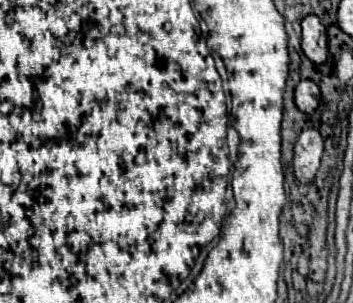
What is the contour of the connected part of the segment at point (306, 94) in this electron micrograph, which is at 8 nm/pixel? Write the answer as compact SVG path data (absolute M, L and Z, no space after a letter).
M306 79L306 81L300 81L296 91L294 91L294 101L296 101L296 107L304 113L312 113L318 105L320 105L320 89L314 81Z

